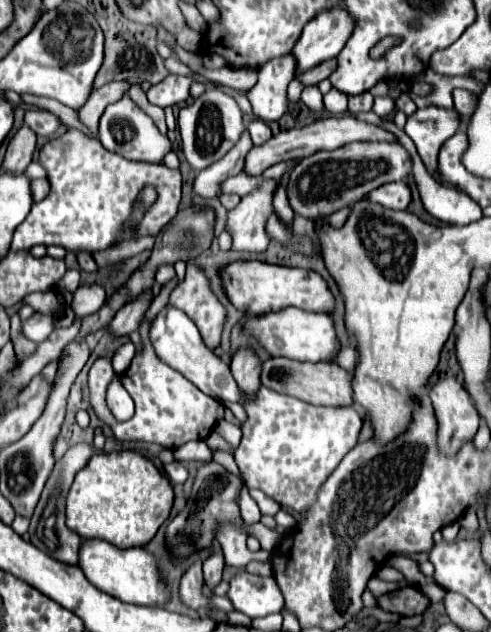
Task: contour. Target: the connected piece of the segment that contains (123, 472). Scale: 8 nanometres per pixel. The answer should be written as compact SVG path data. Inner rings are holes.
M132 451L94 453L76 475L66 497L66 525L82 539L104 539L116 547L130 549L146 545L168 519L174 491L158 469Z

